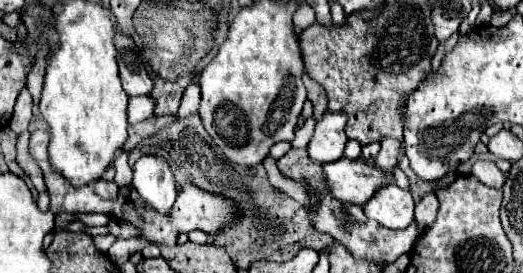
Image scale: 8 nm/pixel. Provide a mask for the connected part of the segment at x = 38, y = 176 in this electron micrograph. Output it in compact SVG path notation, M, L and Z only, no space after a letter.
M29 131L21 133L19 139L17 139L17 163L19 163L19 167L25 171L25 175L31 179L33 187L35 187L39 193L43 193L43 191L45 191L43 173L41 173L39 165L29 157L27 145L29 145Z

